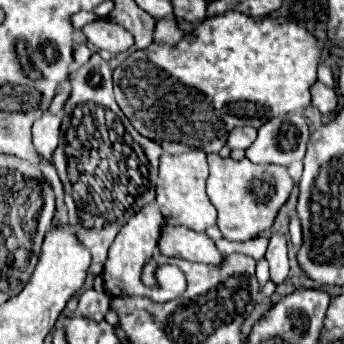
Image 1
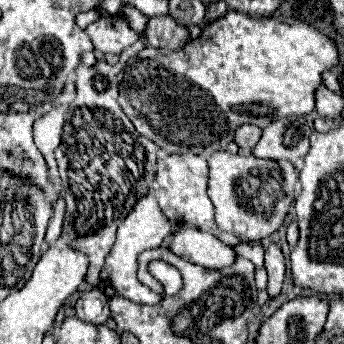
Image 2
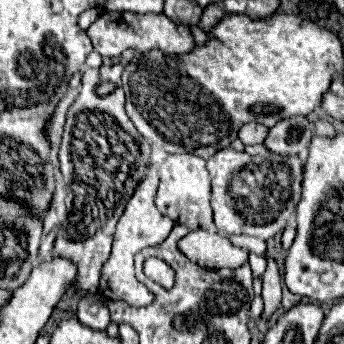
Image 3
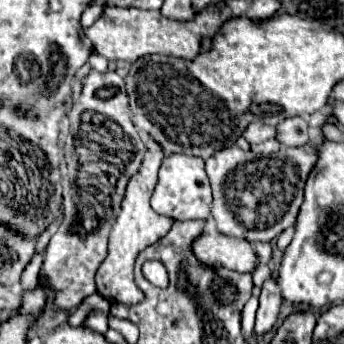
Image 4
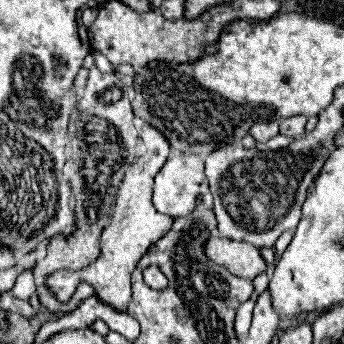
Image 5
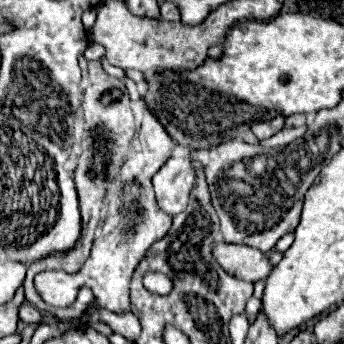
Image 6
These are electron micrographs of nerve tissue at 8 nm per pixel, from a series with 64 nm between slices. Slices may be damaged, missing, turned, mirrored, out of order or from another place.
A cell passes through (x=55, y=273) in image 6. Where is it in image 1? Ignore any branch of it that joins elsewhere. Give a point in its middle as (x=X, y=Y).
(x=136, y=243)

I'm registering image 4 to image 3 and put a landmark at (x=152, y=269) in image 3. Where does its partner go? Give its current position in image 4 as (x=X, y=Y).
(x=152, y=269)

